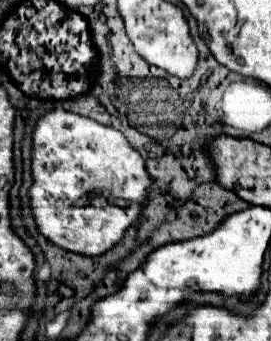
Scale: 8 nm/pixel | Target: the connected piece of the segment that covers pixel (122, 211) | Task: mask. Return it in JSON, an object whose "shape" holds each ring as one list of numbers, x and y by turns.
{"shape":[[49,109,37,119,31,149,31,175,33,185,29,189,29,201,39,233,61,249,91,257,109,251,125,235,125,229,137,221,141,209,147,205,147,187,151,185,141,155,133,151,123,133,65,109]]}

